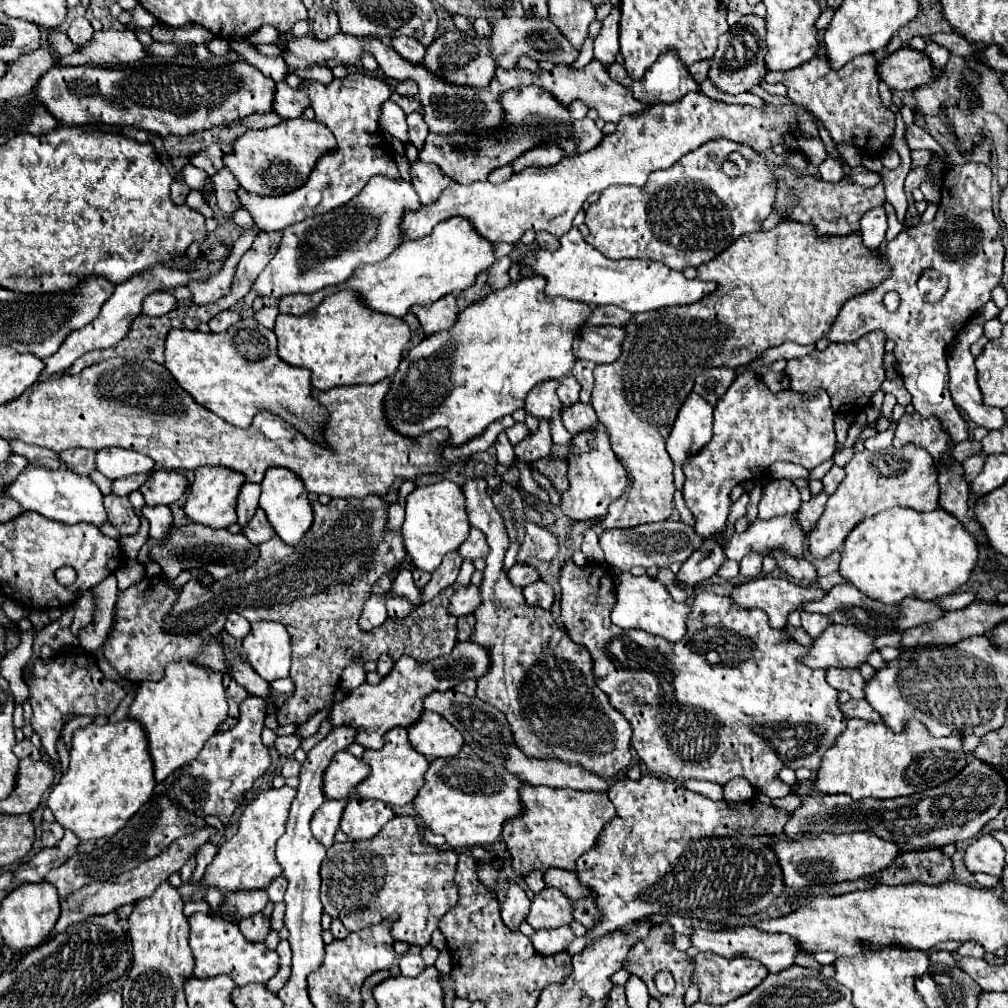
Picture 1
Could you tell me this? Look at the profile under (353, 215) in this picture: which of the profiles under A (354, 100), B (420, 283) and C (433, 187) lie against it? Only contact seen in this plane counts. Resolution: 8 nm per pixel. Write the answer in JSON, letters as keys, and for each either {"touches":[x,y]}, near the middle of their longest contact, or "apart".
{"A":{"touches":[344,203]},"B":{"touches":[369,263]},"C":{"touches":[416,192]}}

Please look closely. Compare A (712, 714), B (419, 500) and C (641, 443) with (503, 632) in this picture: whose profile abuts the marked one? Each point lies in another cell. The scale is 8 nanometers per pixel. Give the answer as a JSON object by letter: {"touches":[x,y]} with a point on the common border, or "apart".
{"A":{"touches":[597,685]},"B":{"touches":[465,507]},"C":"apart"}

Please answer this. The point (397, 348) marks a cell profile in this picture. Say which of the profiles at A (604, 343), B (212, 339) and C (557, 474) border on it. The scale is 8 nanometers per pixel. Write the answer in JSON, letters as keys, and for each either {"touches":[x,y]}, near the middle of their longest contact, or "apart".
{"A":"apart","B":{"touches":[291,364]},"C":"apart"}

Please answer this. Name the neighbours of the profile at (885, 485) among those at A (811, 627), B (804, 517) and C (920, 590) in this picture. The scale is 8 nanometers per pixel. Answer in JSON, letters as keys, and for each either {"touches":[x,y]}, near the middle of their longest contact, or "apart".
{"A":"apart","B":{"touches":[819,517]},"C":{"touches":[885,510]}}

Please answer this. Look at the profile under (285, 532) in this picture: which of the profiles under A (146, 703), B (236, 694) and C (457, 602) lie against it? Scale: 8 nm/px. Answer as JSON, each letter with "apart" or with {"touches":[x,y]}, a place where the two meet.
{"A":"apart","B":"apart","C":"apart"}

